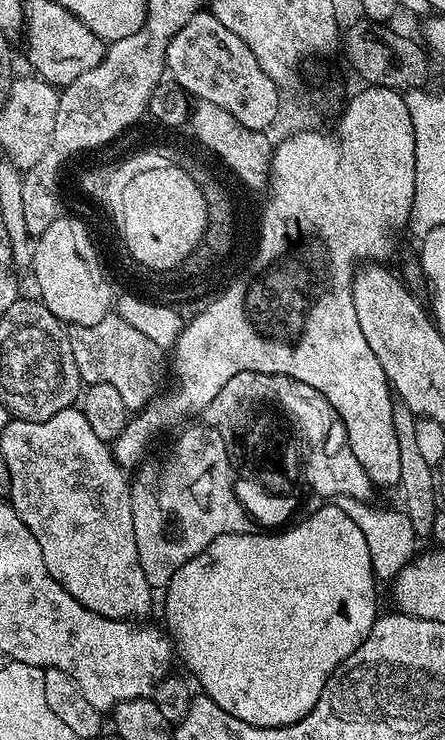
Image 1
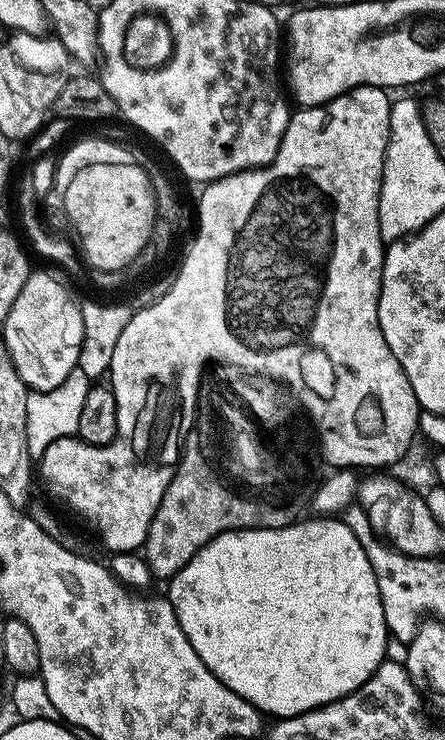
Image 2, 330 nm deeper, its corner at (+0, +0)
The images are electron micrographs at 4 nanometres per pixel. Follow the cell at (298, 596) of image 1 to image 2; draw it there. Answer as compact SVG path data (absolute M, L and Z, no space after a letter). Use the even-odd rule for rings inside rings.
M316 518L320 520L306 520L301 519L299 523L293 522L287 524L284 528L278 530L258 530L257 528L243 528L242 530L234 530L233 532L224 532L222 536L215 536L205 548L199 548L194 558L186 564L181 572L177 572L175 576L171 577L170 583L172 584L166 592L166 599L168 599L174 606L178 622L182 626L182 630L186 634L186 638L190 638L190 646L194 646L194 650L198 654L198 658L202 658L202 662L206 662L206 666L210 671L221 680L224 685L230 690L234 690L234 694L243 697L246 702L250 702L254 707L260 711L265 717L276 716L272 718L287 718L289 716L304 716L307 712L312 712L316 708L326 706L335 700L341 700L351 694L357 692L361 686L368 681L374 674L374 670L378 670L378 666L384 663L388 644L390 645L390 633L386 626L386 614L382 610L382 598L378 590L378 578L374 574L374 566L370 562L370 558L366 554L366 550L362 546L362 542L358 542L358 538L354 534L348 523L340 518Z

